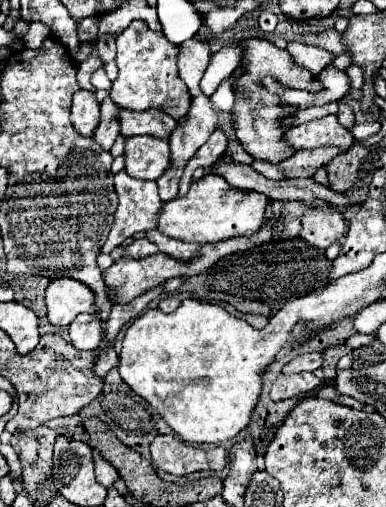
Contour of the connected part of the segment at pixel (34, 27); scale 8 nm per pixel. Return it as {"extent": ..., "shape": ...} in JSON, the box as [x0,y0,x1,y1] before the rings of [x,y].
{"extent":[23,22,51,48],"shape":[[[31,22],[29,32],[23,36],[23,42],[25,42],[25,46],[29,46],[29,48],[37,48],[37,46],[41,46],[41,44],[45,42],[45,38],[47,38],[49,34],[51,34],[49,26],[45,26],[45,24],[41,24],[41,22]]]}

